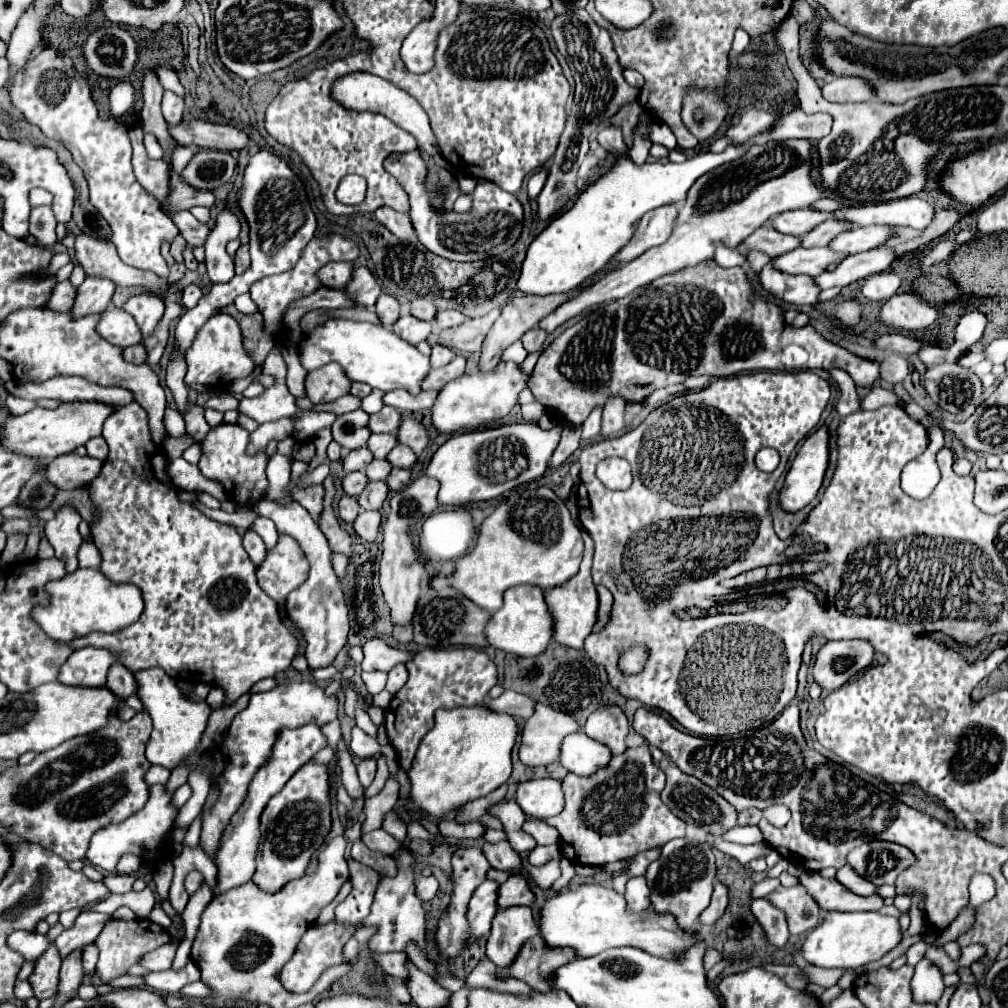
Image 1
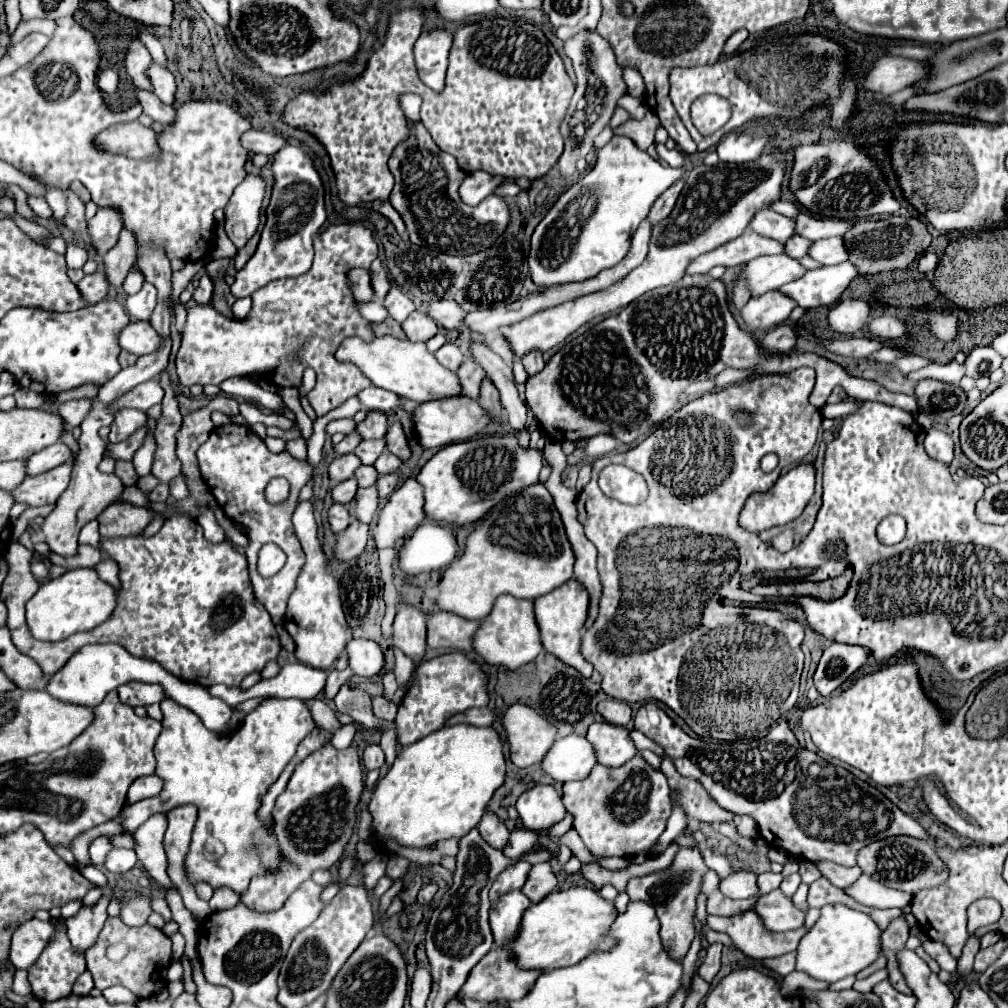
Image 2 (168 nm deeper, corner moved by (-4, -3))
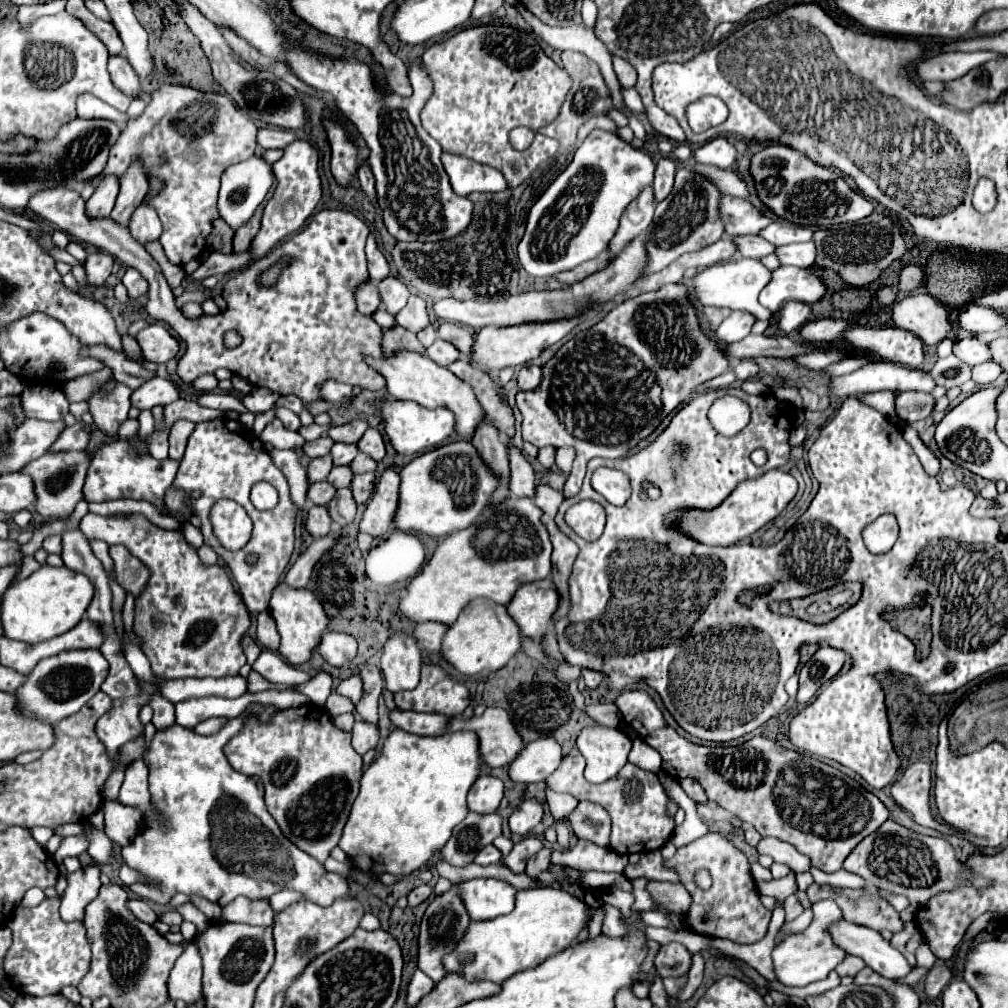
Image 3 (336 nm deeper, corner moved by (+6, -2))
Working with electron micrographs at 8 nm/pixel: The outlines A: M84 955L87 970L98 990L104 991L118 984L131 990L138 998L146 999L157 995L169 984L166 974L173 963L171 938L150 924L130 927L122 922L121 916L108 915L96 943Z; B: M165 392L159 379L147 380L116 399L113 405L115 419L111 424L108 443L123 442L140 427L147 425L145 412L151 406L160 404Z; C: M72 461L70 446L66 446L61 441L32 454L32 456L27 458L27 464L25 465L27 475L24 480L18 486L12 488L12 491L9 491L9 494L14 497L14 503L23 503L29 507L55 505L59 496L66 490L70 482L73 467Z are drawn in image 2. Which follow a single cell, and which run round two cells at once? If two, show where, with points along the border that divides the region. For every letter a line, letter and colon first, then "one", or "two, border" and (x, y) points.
A: one
B: two, border (114, 412), (121, 407), (128, 407), (140, 409), (144, 413)
C: two, border (71, 462), (60, 463), (39, 474), (27, 475)

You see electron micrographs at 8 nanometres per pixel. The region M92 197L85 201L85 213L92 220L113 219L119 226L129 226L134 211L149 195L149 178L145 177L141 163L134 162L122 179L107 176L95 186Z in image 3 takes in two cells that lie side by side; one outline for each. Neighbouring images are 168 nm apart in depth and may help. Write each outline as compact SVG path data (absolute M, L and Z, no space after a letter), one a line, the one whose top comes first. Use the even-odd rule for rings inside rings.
M134 162L119 179L119 194L109 219L119 226L129 226L134 211L149 195L149 178L145 177L141 163Z
M107 176L95 186L92 197L85 201L85 213L92 220L109 218L119 194L119 180Z

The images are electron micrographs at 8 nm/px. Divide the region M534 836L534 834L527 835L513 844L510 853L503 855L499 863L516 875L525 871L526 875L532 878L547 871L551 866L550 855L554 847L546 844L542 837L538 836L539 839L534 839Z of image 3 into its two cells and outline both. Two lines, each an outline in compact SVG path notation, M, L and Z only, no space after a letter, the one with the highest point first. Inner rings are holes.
M534 834L527 835L518 843L513 844L510 853L503 855L499 863L516 875L524 873L528 861L546 845L542 837L538 836L539 839L534 839L534 836Z
M546 844L544 848L540 849L526 864L526 875L528 877L536 877L540 873L547 871L551 866L550 855L553 853L552 845Z

